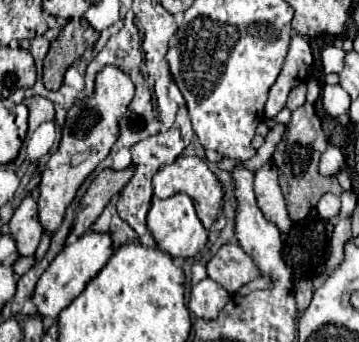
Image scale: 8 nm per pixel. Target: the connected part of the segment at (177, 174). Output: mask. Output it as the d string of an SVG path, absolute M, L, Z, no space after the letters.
M179 156L173 164L161 168L153 176L153 188L155 188L155 196L157 198L169 198L173 194L187 192L193 198L197 216L199 216L199 220L203 222L205 228L211 228L211 224L217 220L217 216L223 210L223 190L217 186L217 178L207 168L203 158L197 158L197 156Z

